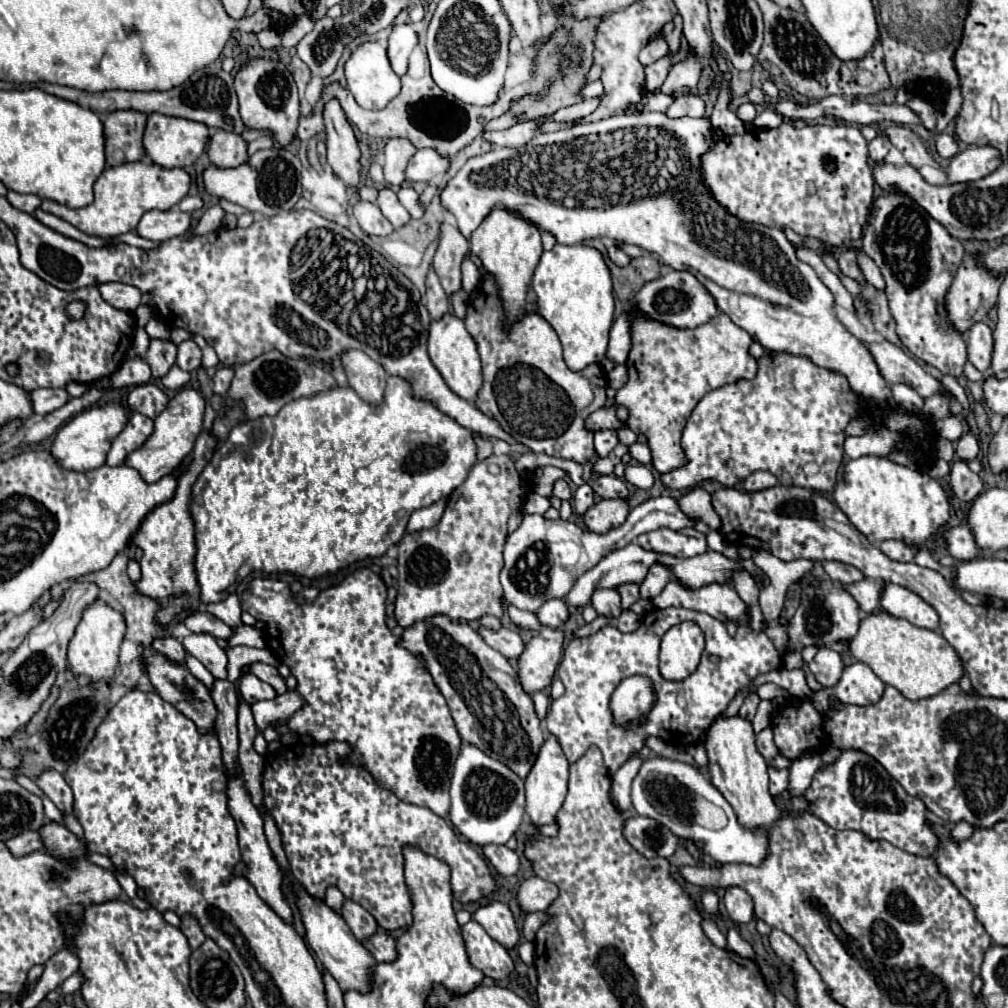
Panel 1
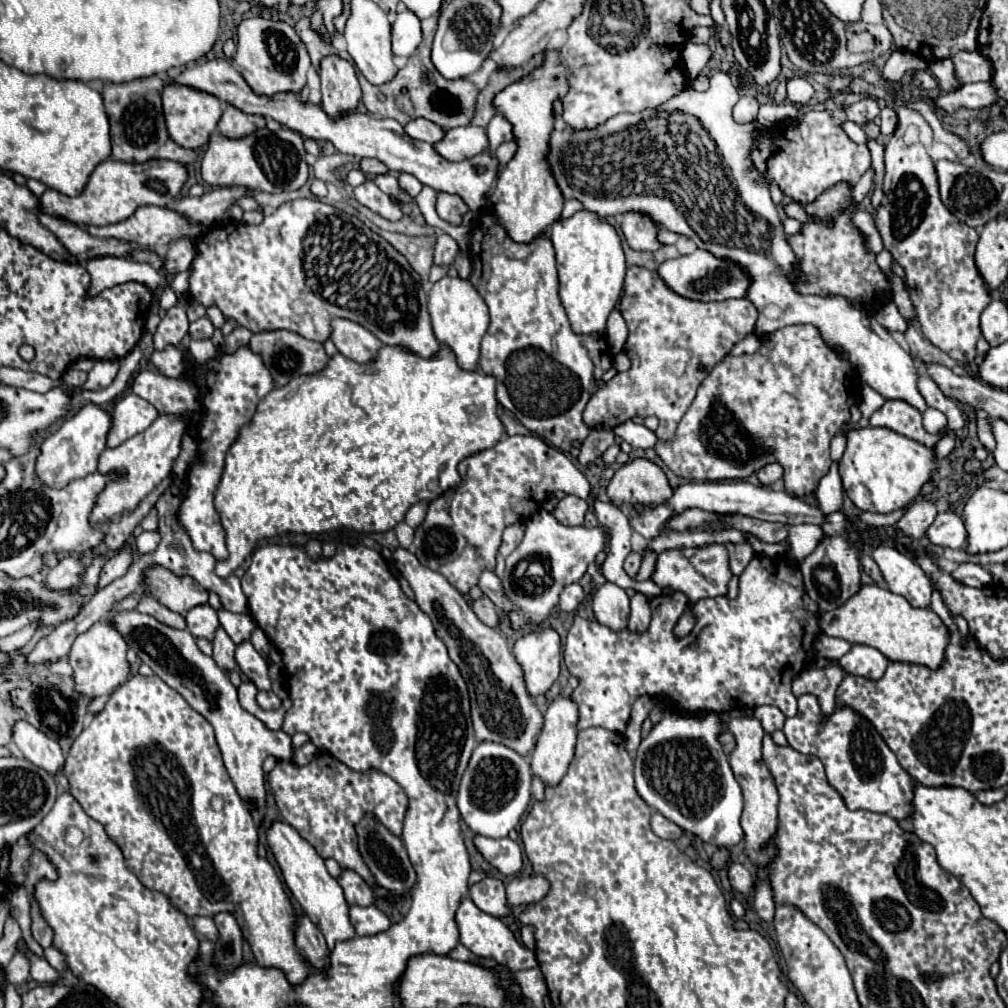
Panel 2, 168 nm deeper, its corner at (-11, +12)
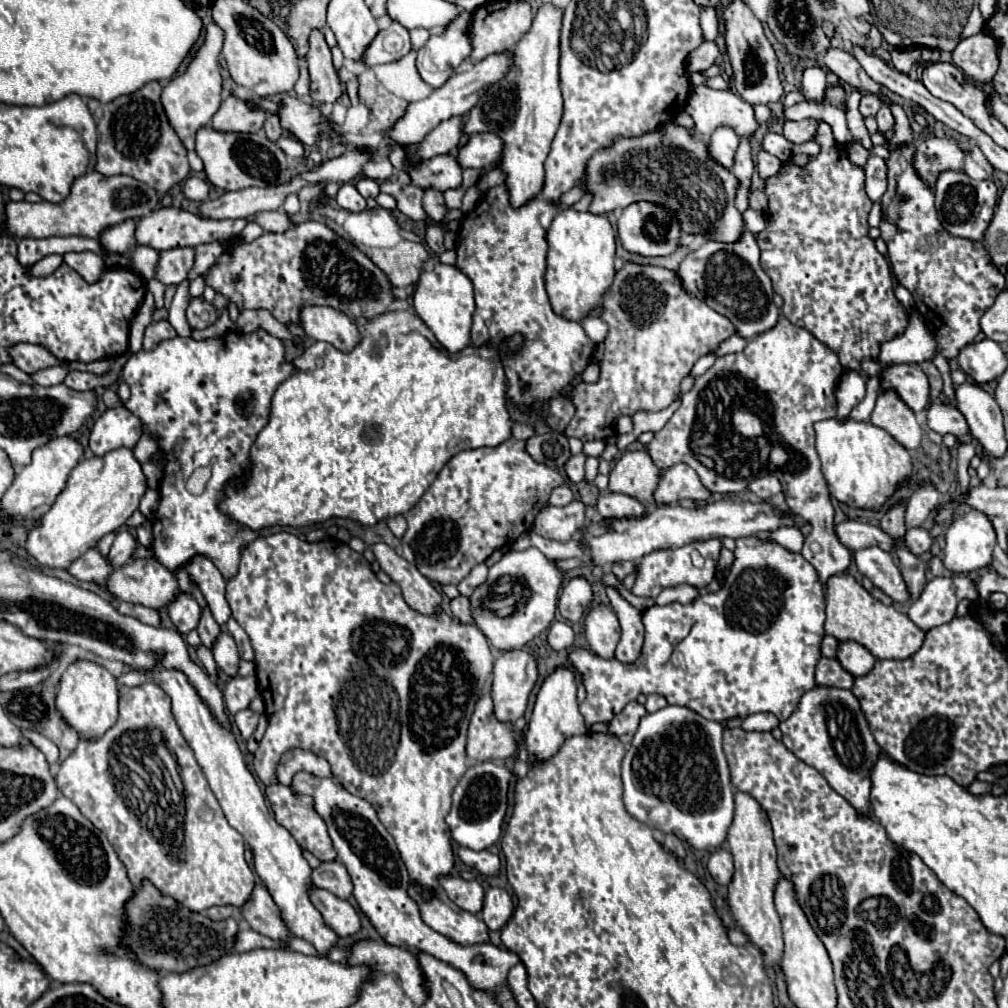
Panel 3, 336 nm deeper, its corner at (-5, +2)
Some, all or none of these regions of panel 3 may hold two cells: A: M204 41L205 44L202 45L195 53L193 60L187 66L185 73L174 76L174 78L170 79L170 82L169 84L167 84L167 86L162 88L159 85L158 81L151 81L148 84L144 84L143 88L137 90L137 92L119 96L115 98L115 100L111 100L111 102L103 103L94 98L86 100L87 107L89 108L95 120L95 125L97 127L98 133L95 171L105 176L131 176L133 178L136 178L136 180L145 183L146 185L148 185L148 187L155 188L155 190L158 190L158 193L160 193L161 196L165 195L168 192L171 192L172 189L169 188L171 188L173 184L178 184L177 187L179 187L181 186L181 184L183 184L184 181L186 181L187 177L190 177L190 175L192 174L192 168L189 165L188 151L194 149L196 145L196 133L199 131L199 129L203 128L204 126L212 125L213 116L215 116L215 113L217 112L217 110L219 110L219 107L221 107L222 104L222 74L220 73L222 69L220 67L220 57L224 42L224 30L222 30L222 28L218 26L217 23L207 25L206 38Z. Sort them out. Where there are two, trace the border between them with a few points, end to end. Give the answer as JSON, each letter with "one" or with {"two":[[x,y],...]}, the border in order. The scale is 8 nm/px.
{"A":{"two":[[162,88],[159,96],[160,104],[170,127],[187,151]]}}

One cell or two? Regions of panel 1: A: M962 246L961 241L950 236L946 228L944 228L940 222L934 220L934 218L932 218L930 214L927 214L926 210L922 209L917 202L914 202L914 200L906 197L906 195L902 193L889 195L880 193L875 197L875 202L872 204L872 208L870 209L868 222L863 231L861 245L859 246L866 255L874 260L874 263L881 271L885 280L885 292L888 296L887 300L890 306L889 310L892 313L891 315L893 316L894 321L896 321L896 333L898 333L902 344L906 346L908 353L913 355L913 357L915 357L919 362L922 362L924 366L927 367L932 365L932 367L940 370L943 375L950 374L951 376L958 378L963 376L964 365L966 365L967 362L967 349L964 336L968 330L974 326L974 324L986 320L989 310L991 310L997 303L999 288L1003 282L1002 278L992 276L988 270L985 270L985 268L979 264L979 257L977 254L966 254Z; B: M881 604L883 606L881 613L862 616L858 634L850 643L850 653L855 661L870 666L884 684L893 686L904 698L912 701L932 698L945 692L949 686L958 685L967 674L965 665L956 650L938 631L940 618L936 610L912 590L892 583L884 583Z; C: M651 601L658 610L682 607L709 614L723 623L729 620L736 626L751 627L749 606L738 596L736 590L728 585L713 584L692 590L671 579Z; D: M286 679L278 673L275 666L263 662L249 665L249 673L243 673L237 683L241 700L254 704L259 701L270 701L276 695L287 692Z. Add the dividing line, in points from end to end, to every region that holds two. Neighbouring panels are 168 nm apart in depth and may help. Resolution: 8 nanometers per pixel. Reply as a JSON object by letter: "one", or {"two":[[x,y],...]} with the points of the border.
{"A":{"two":[[966,254],[953,275],[943,301],[947,322],[963,336]]},"B":{"two":[[883,611],[887,611],[895,617],[907,619],[920,627],[937,630]]},"C":"one","D":{"two":[[249,673],[253,673],[265,681],[277,694]]}}

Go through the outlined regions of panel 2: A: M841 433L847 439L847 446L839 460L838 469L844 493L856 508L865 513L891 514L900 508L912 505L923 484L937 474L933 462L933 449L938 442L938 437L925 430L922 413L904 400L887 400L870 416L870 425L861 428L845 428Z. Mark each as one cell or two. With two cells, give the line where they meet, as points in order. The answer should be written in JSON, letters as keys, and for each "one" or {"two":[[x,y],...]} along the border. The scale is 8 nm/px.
{"A":{"two":[[870,425],[889,427],[932,450]]}}

